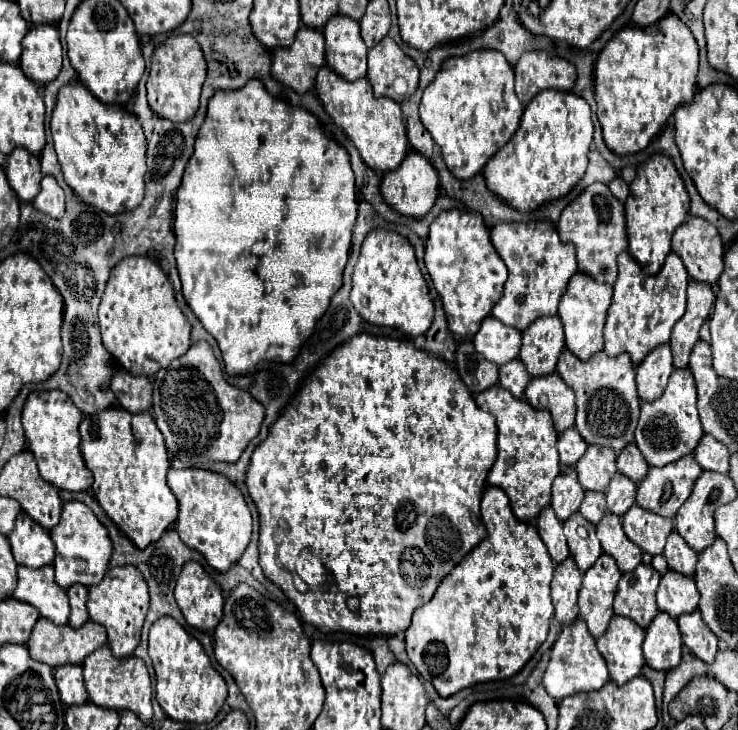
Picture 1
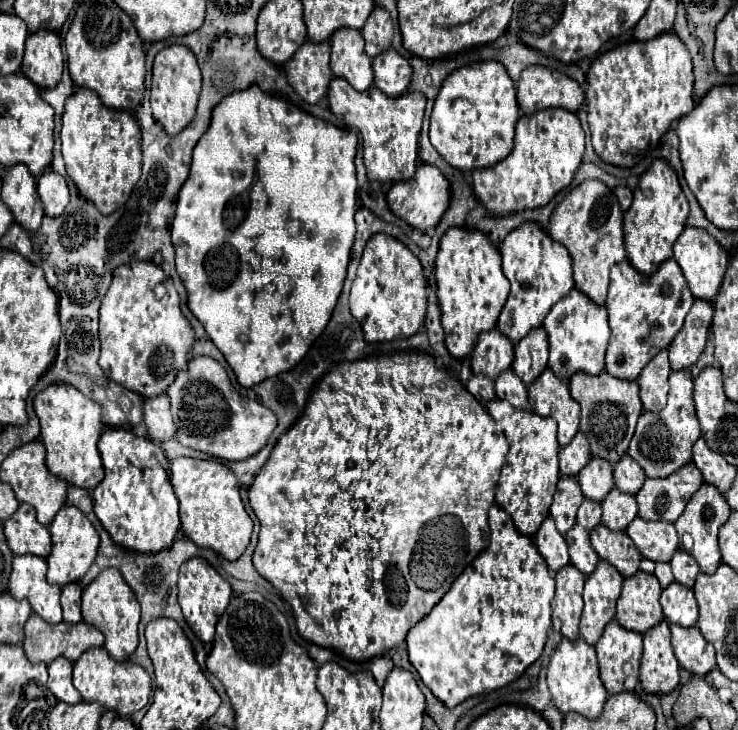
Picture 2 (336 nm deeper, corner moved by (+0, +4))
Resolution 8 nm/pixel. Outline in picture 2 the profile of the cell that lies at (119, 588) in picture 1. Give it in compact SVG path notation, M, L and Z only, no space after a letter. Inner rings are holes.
M113 568L103 570L85 590L83 590L83 622L93 624L105 636L103 648L115 660L127 660L137 648L137 624L139 624L139 602L133 596L133 590L121 580Z

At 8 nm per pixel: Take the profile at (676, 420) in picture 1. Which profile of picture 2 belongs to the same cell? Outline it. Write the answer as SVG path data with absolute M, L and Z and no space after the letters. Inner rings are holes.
M689 370L671 372L669 376L669 400L661 412L643 412L637 422L635 434L629 442L627 454L639 462L645 470L647 478L667 478L677 472L681 466L691 462L691 448L695 440L701 436L699 420L695 416L693 404L693 376Z

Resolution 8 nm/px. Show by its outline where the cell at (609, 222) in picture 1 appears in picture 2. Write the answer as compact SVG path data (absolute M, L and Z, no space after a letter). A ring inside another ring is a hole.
M585 180L573 188L553 210L549 220L549 236L563 244L573 258L575 288L589 296L591 302L603 306L607 300L611 266L625 260L623 248L623 212L611 188L599 180Z

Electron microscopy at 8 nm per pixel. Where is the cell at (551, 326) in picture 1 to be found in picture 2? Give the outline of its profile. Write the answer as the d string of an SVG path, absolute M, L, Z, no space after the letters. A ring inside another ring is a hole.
M535 328L515 344L515 360L511 370L529 386L545 368L549 358L549 340L543 328Z

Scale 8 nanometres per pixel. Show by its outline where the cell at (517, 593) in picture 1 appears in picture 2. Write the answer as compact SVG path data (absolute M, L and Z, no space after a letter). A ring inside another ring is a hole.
M503 508L489 510L491 542L487 550L453 582L453 588L435 604L433 612L425 616L407 636L409 662L419 672L425 686L445 706L455 708L469 696L485 694L517 680L543 652L547 630L551 626L551 598L555 580L551 578L545 560L537 552L531 538L521 536L513 528L513 520Z

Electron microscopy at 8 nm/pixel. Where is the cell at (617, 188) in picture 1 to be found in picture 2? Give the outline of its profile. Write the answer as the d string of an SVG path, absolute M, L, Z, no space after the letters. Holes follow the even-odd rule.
M617 186L617 188L615 188L615 196L617 196L617 200L619 200L621 210L625 212L625 210L629 208L629 204L631 204L631 190L629 190L627 186Z

